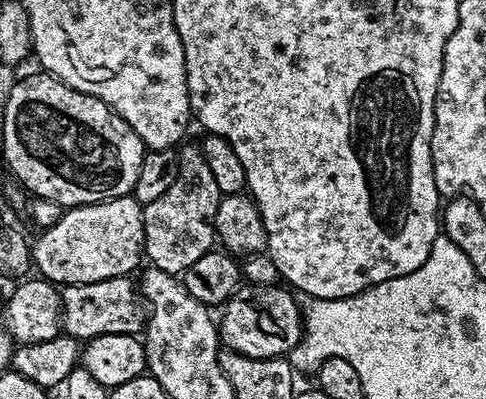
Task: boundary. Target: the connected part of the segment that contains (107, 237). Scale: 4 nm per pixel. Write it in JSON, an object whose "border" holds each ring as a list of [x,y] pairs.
{"border":[[[129,195],[127,197],[115,197],[109,201],[99,201],[93,205],[78,205],[69,208],[65,213],[62,214],[61,219],[58,223],[49,229],[43,230],[39,234],[41,237],[34,241],[31,246],[32,250],[32,265],[34,269],[37,269],[39,276],[45,281],[52,282],[53,285],[57,287],[63,287],[65,285],[77,285],[78,283],[98,283],[102,279],[114,279],[115,277],[126,277],[129,276],[133,271],[132,268],[135,267],[139,261],[142,261],[144,257],[144,211],[142,206],[137,203],[135,197]]]}

